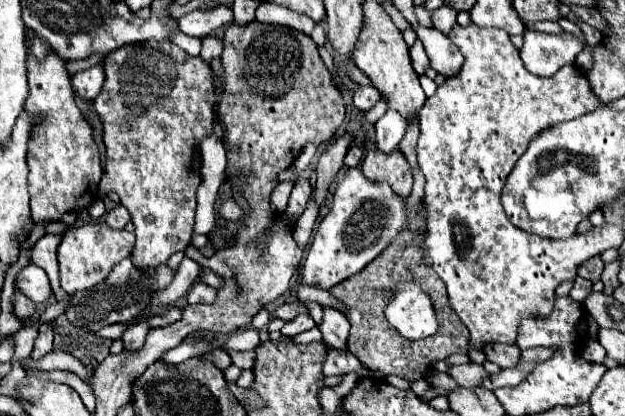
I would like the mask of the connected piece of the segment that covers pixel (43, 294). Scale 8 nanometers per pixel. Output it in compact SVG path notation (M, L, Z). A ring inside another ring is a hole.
M26 265L18 277L18 287L24 295L28 295L34 303L46 303L52 295L52 287L50 287L50 281L48 281L48 275L44 273L44 269L36 267L36 265Z

